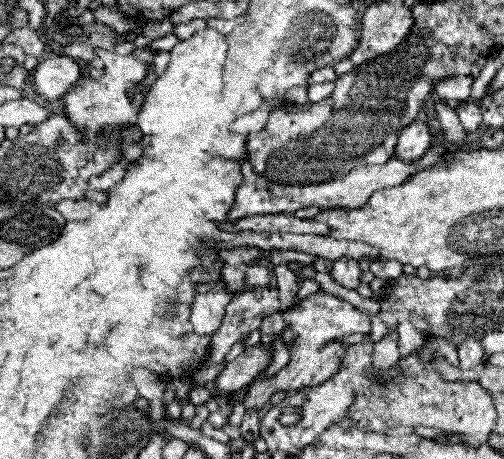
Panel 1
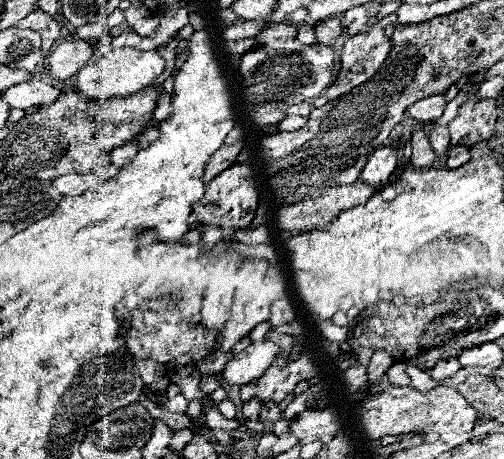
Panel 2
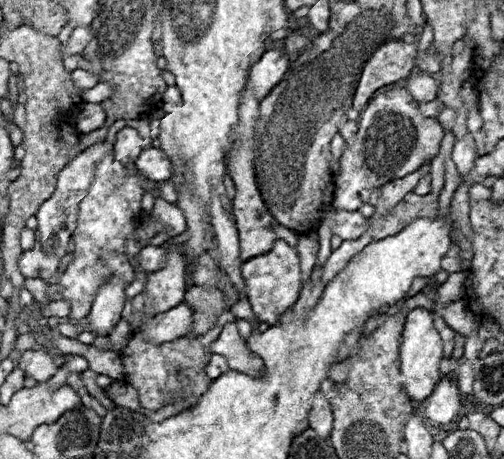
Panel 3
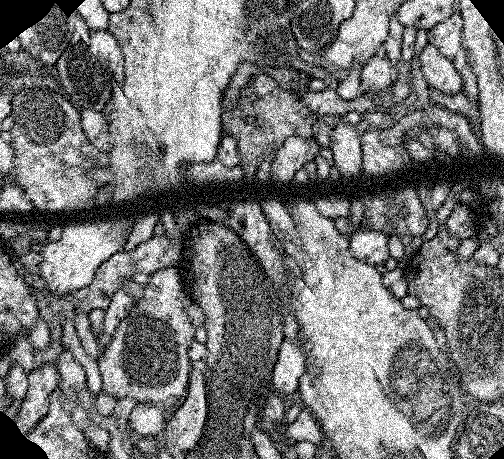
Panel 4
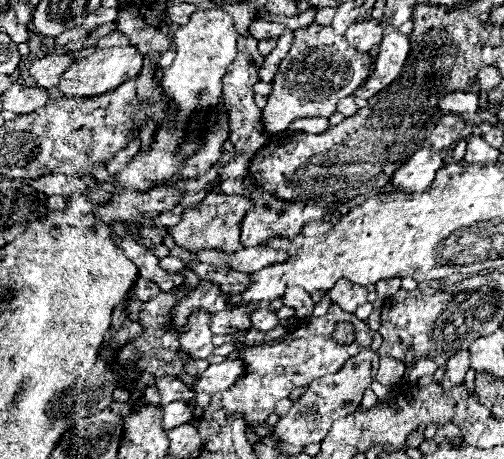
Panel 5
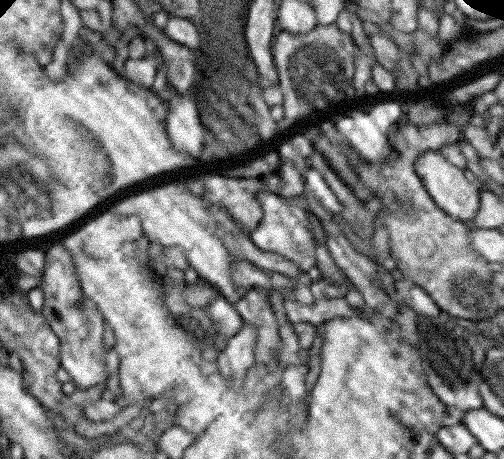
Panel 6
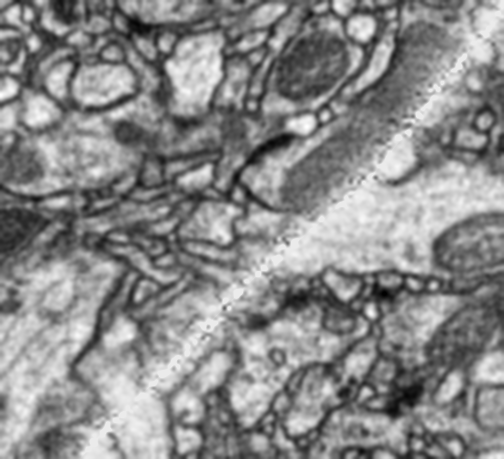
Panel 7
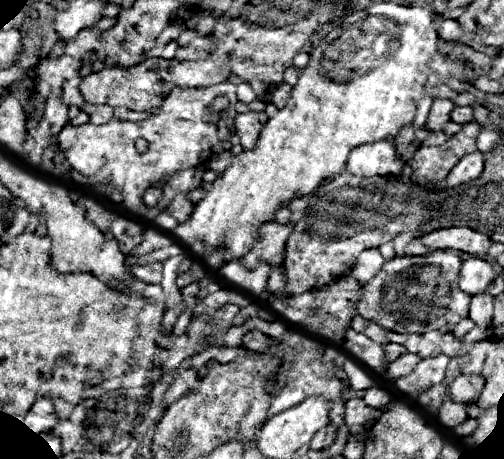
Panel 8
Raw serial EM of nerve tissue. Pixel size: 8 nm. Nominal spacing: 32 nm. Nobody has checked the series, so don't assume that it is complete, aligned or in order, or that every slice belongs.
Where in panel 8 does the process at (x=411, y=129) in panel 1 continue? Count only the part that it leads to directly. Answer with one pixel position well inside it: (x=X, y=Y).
(x=366, y=159)

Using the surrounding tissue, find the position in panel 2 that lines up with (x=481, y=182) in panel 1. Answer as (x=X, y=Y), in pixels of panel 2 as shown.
(x=439, y=206)

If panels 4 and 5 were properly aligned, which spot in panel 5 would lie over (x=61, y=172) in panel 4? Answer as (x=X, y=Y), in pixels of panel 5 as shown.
(x=73, y=137)

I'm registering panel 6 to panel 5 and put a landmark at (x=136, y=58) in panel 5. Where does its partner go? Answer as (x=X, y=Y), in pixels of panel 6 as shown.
(x=423, y=160)

